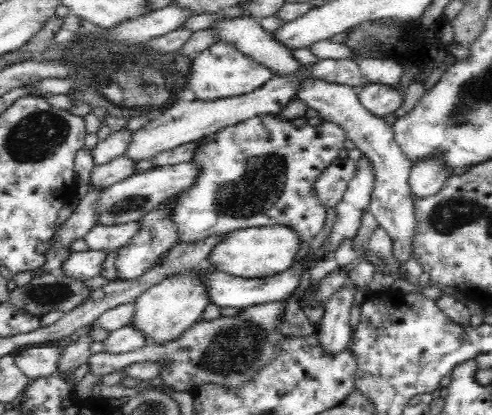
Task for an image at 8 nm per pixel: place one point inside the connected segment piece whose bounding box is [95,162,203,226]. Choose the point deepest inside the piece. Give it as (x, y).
(128, 201)

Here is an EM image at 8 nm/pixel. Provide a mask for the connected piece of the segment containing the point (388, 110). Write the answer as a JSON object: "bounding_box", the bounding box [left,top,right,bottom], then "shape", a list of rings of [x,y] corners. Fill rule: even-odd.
{"bounding_box":[357,82,406,117],"shape":[[[366,82],[363,87],[357,88],[357,97],[368,112],[377,117],[386,117],[400,108],[406,94],[400,87],[388,87],[380,83]]]}

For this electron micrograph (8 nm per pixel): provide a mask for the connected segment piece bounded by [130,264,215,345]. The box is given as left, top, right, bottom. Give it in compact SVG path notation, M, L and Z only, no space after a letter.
M214 265L206 269L182 270L170 278L164 278L145 290L134 302L132 322L145 338L145 344L161 345L163 342L177 339L187 328L201 320L202 313L211 303L206 287L208 272L215 272Z

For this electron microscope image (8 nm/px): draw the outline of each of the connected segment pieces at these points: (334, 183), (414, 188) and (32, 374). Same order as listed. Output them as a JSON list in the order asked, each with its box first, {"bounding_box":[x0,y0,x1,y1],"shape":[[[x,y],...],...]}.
[{"bounding_box":[313,154,357,208],"shape":[[[343,154],[319,175],[313,192],[321,201],[321,206],[335,208],[343,200],[348,184],[356,175],[356,166],[357,161]]]},{"bounding_box":[409,160,448,200],"shape":[[[437,160],[418,162],[409,175],[409,184],[414,198],[422,200],[438,194],[448,178],[448,170]]]},{"bounding_box":[14,343,62,379],"shape":[[[51,343],[19,350],[14,357],[16,366],[30,379],[44,378],[57,372],[62,349]]]}]

